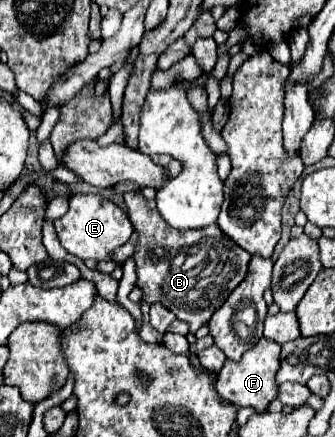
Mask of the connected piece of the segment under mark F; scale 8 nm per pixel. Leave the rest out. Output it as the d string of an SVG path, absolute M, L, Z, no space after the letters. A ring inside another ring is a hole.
M261 338L251 350L247 350L241 358L241 362L225 362L225 366L219 372L217 378L217 392L221 398L235 406L249 406L257 412L265 412L269 404L279 394L279 384L275 382L275 374L279 370L279 344L269 342L267 338Z

